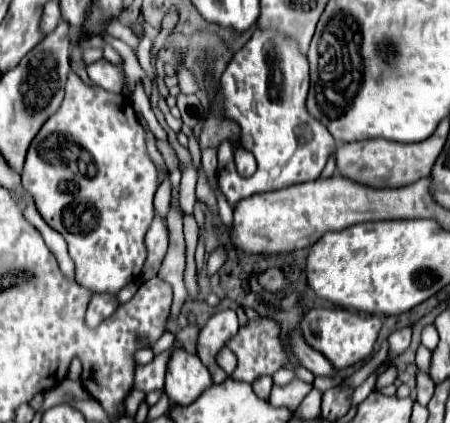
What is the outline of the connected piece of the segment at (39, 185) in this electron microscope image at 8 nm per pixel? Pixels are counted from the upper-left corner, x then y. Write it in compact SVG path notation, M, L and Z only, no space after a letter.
M70 73L60 109L48 117L30 143L22 169L22 187L32 195L42 219L66 239L70 257L76 263L76 281L82 287L116 295L140 275L146 261L144 235L154 219L152 199L158 179L156 167L146 153L146 133L126 97L108 93L102 87L88 87L78 75Z

